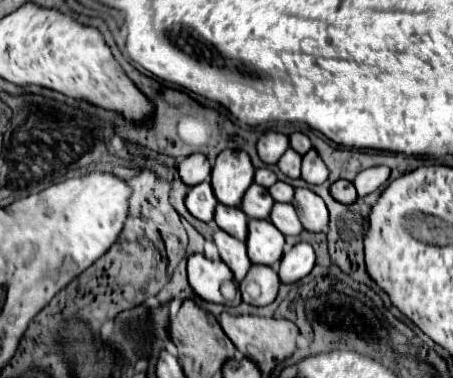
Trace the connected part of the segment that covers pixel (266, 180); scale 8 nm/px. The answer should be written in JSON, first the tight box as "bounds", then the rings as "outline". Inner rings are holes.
{"bounds":[255,167,277,187],"outline":[[[263,167],[263,169],[257,169],[255,171],[255,181],[261,185],[261,187],[271,187],[273,183],[277,183],[277,177],[275,177],[275,173],[271,171],[271,169],[267,169],[267,167]]]}

